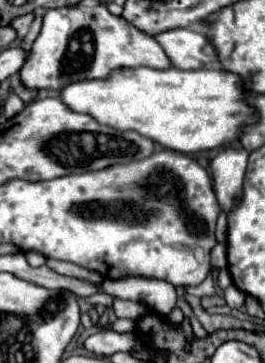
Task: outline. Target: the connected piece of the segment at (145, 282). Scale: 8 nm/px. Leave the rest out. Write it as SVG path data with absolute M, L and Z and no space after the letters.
M121 278L121 280L105 280L103 292L123 298L135 300L145 304L147 308L167 316L177 300L175 288L169 282L155 280L155 278Z

